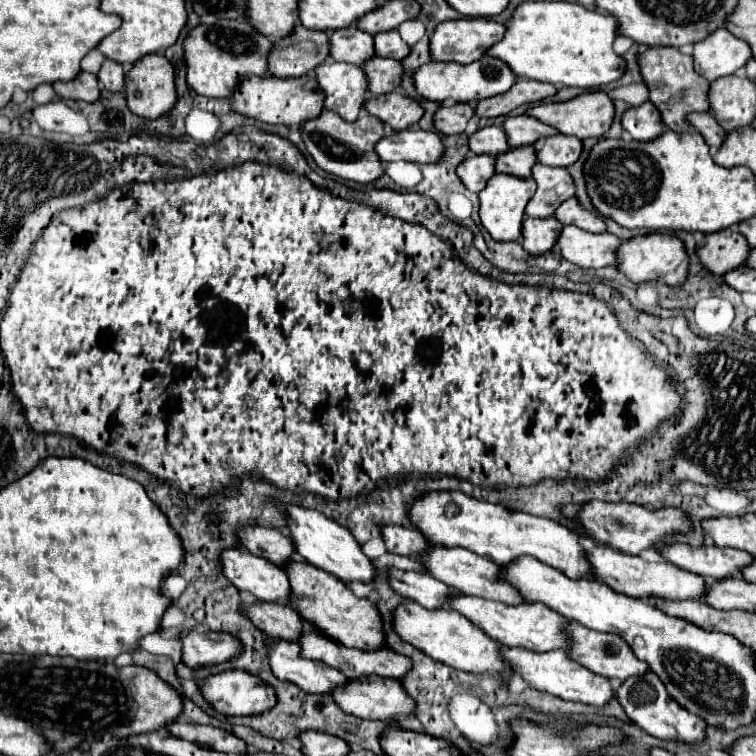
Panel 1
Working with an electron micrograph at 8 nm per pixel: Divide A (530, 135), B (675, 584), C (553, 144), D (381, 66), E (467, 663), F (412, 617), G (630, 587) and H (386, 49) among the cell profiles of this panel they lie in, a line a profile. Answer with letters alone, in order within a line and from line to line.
A
B G
C
D
E F
H

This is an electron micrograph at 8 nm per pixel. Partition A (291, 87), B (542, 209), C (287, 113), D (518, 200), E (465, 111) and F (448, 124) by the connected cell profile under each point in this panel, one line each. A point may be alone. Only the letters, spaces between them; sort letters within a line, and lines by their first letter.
A C
B
D
E F

